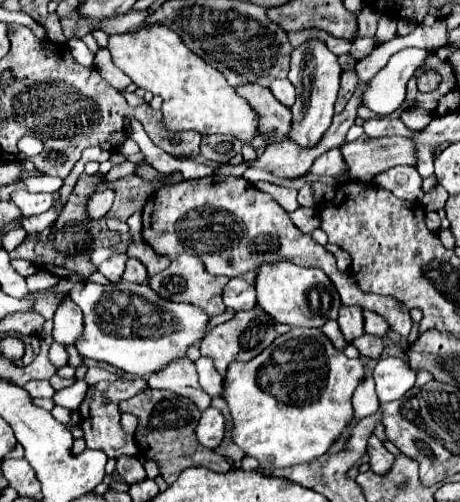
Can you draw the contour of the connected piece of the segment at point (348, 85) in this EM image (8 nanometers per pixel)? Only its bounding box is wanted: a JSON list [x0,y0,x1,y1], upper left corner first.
[335,71,359,109]

